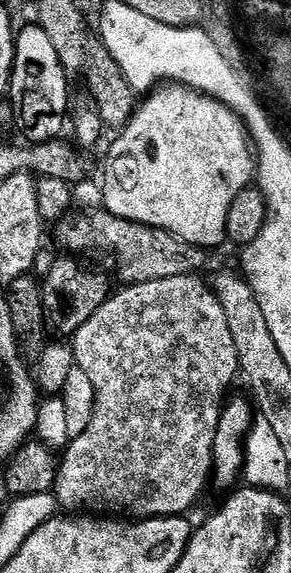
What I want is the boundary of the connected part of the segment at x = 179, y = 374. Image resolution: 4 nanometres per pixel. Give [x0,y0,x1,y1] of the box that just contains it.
[52,274,240,520]

